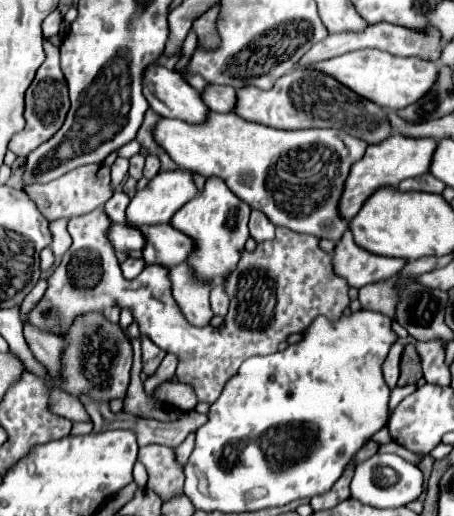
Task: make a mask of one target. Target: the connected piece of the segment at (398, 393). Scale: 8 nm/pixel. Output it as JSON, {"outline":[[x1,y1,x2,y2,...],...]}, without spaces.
{"outline":[[403,386,403,388,393,388,391,390,391,400,389,400,389,410,393,410,405,396,409,396,413,390,411,390,411,386]]}

